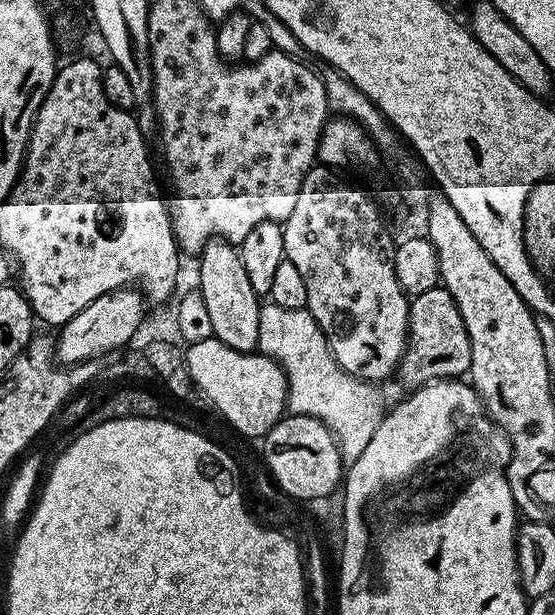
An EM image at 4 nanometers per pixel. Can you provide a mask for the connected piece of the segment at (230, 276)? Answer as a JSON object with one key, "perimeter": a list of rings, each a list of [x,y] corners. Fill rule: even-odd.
{"perimeter":[[[215,238],[203,246],[198,260],[200,284],[197,292],[204,298],[205,309],[208,310],[209,321],[212,322],[213,335],[220,342],[224,342],[224,346],[232,346],[232,350],[255,351],[260,342],[262,304],[244,271],[241,251],[227,240]]]}

